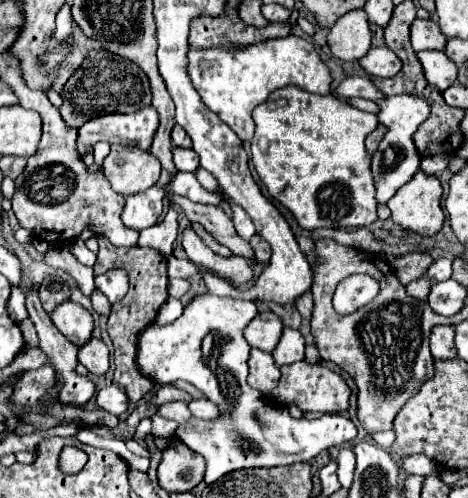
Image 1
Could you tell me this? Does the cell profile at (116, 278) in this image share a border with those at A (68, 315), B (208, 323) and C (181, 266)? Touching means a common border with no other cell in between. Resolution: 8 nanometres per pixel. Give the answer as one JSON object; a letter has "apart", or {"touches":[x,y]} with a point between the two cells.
{"A":"apart","B":"apart","C":"apart"}

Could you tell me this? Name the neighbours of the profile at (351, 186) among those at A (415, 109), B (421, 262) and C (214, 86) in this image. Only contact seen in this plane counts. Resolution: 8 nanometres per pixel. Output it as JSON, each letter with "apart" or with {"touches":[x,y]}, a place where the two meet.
{"A":{"touches":[373,179]},"B":"apart","C":{"touches":[277,89]}}

